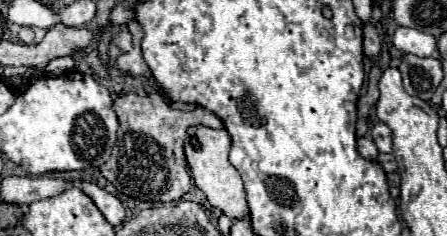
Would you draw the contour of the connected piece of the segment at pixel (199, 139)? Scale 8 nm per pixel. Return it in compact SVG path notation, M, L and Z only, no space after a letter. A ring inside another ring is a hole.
M205 125L189 127L185 135L185 155L191 169L191 175L195 179L195 185L205 193L211 207L219 209L229 219L245 219L249 215L245 189L239 171L229 163L229 147L231 137L225 129L211 129Z

